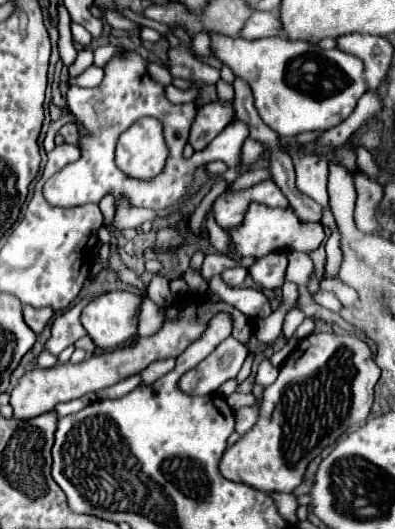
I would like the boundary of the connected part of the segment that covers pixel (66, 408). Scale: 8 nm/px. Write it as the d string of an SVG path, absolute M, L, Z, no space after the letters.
M87 394L83 398L77 398L77 400L71 400L71 402L63 402L63 404L57 404L55 406L55 412L59 418L67 416L67 414L73 414L73 412L79 412L81 408L85 408L87 404L91 404L95 400L95 394Z

